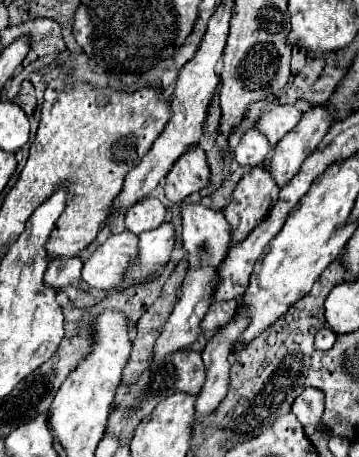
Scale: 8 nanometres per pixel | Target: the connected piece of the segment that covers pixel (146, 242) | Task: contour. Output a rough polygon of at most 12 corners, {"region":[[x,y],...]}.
{"region":[[172,215],[140,235],[140,253],[128,271],[138,281],[170,261],[176,231]]}

